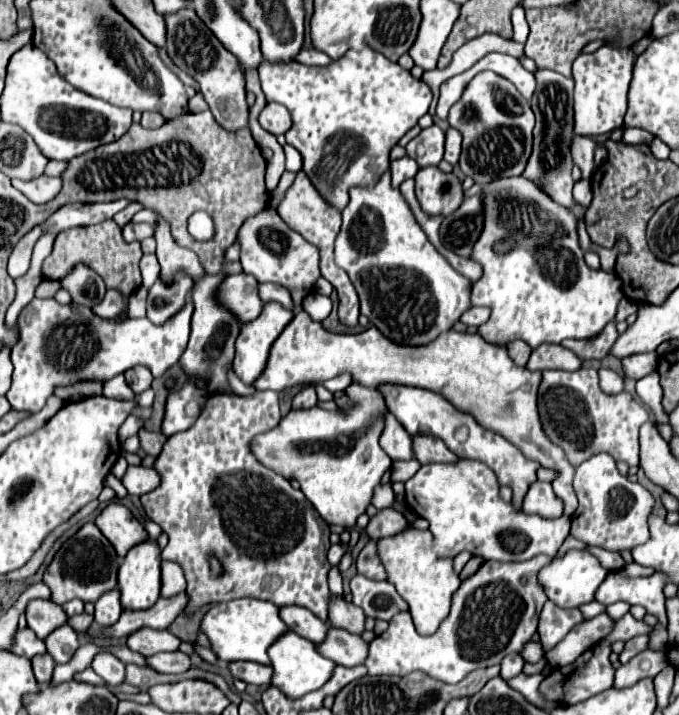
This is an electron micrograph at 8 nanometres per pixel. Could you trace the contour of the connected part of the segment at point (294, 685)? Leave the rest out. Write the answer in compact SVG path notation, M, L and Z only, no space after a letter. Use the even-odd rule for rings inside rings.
M287 631L283 633L267 651L269 659L271 659L271 669L273 669L273 675L271 675L271 685L281 689L285 695L297 699L309 691L315 691L319 689L333 673L333 667L335 663L321 657L317 651L315 651L315 645L309 641L309 639L303 639L299 637L297 633L293 631Z

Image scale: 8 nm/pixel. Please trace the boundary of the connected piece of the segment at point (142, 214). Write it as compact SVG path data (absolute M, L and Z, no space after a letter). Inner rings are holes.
M143 209L143 211L139 211L139 213L133 217L133 221L135 221L135 223L149 223L151 227L155 227L155 225L157 225L157 213L155 213L153 209Z

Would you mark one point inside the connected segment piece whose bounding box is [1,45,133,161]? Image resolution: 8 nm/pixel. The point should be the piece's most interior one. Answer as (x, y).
(64, 122)

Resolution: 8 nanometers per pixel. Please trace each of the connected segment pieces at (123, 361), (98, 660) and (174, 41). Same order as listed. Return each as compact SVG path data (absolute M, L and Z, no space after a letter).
M33 299L19 313L19 343L11 349L13 383L7 399L17 411L39 411L57 385L69 385L83 379L107 381L135 365L151 369L153 377L161 377L173 367L185 351L189 339L189 323L193 303L175 313L163 325L151 325L147 319L125 319L113 323L91 313L87 307L59 305L55 299Z
M97 653L93 663L91 663L91 669L99 677L103 677L109 685L119 685L125 679L125 663L121 663L111 653Z
M191 5L179 9L177 13L169 13L163 19L167 27L165 47L171 61L199 83L199 89L217 123L229 131L247 127L249 105L245 103L245 75L239 69L237 59L229 55L229 51L217 41L217 37L213 37L213 33L209 33L209 27L197 17Z

